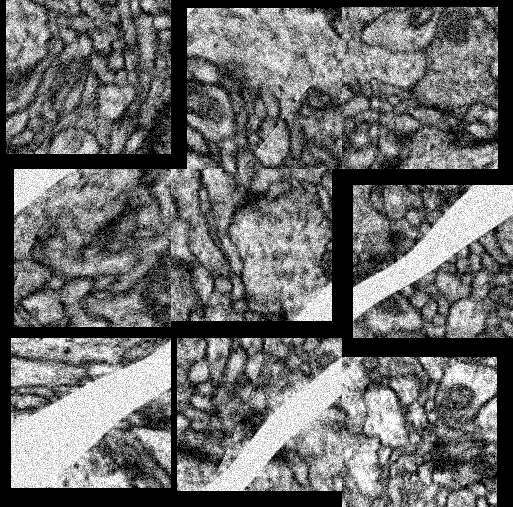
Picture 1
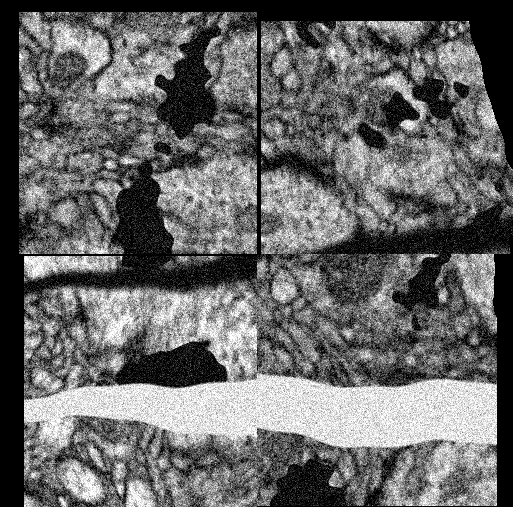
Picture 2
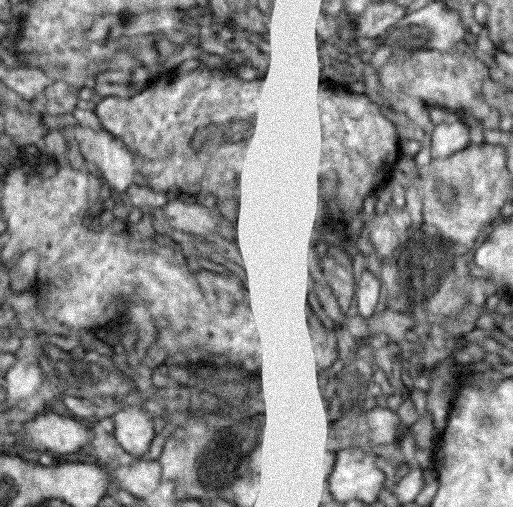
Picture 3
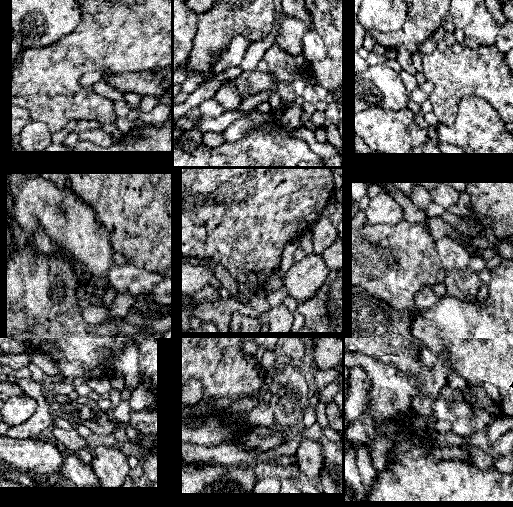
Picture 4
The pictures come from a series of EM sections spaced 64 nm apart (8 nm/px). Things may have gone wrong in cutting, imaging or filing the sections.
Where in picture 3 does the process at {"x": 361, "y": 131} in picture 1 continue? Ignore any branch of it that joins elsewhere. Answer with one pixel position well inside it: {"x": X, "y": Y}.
{"x": 114, "y": 77}

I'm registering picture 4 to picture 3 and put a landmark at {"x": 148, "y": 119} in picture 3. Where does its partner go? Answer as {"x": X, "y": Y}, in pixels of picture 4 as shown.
{"x": 121, "y": 192}

